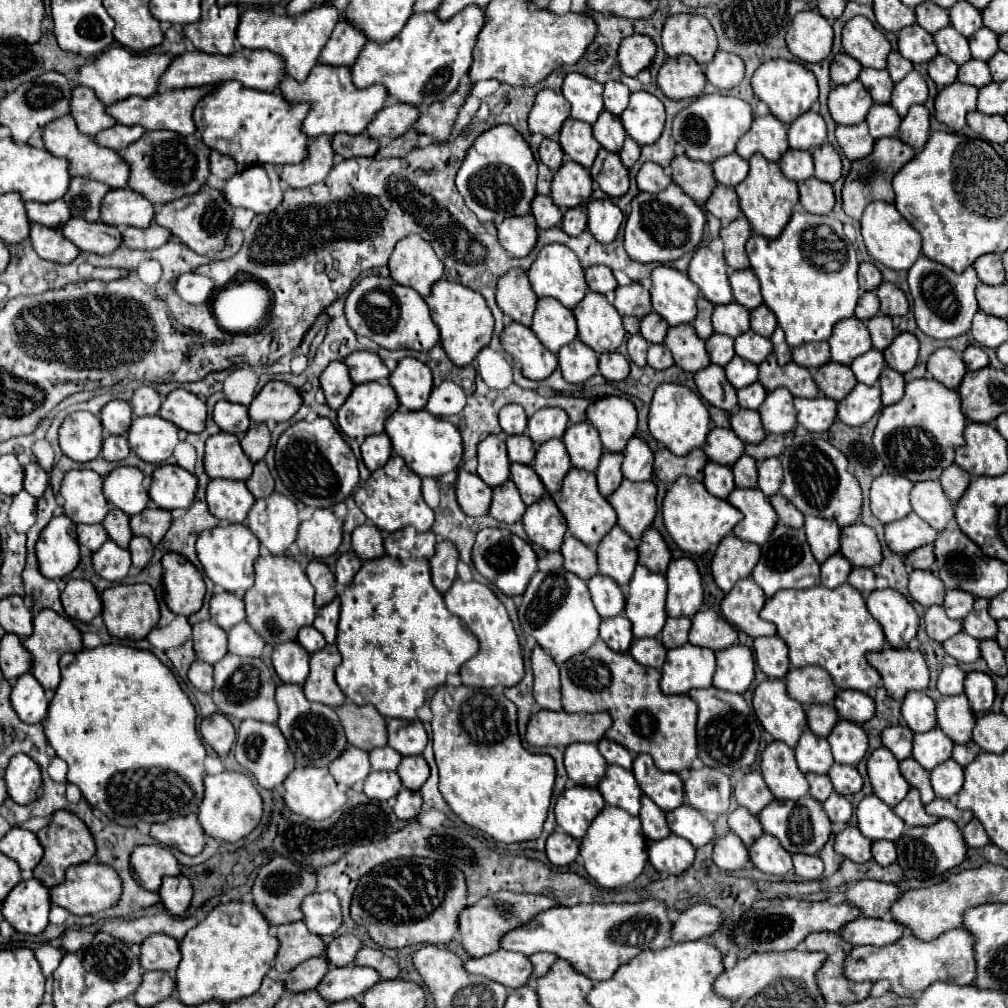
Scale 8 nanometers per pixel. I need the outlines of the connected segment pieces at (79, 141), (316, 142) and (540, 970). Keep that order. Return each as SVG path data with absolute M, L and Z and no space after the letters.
M59 117L51 123L47 123L47 127L43 127L43 143L45 149L55 155L55 157L65 157L69 161L69 175L71 177L85 177L85 179L93 179L99 183L105 183L111 189L117 187L127 187L127 179L129 179L129 165L123 163L121 155L115 151L107 151L105 147L97 145L93 141L93 137L87 137L83 133L77 131L77 125L73 121L73 117Z
M323 135L319 139L309 139L307 143L307 159L297 165L281 167L281 181L285 181L291 189L303 189L315 185L327 177L333 167L333 149L331 137Z
M535 953L535 955L529 955L529 961L533 965L533 975L531 975L531 979L525 985L531 985L535 981L535 977L545 975L547 969L551 967L551 963L557 961L557 957L551 955L551 953Z

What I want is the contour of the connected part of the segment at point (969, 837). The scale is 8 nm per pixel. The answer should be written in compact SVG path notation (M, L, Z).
M971 819L967 823L967 827L963 829L963 837L965 837L969 847L985 847L989 843L989 835L985 833L979 819Z

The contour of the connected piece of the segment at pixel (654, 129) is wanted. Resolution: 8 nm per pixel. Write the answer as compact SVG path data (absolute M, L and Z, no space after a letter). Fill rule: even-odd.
M637 91L631 93L631 101L623 111L621 121L629 137L633 137L639 145L651 145L663 133L665 107L655 95Z

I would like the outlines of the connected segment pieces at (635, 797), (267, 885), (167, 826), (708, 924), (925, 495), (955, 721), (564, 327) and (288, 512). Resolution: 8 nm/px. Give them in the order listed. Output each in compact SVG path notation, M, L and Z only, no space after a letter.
M609 765L605 777L599 783L599 791L607 801L607 805L621 807L631 815L639 815L641 789L631 771L619 765Z
M273 857L267 865L263 865L257 873L255 885L251 889L253 903L261 911L261 915L271 923L271 925L283 925L283 923L293 923L301 921L303 915L299 911L301 901L315 891L315 873L299 867L291 859L285 857Z
M195 813L169 819L167 823L153 823L151 837L165 847L179 849L185 855L199 855L205 847L205 831Z
M695 903L695 907L685 909L671 925L673 943L697 941L711 935L721 927L721 911L709 903Z
M939 481L915 483L911 491L911 505L913 511L937 531L947 529L947 525L953 521L953 505L947 501Z
M965 695L945 697L937 703L937 725L953 743L967 743L971 739L975 719Z
M551 297L537 301L531 329L535 331L539 341L555 355L563 345L571 343L577 337L573 311Z
M281 493L257 499L247 517L249 529L273 555L283 555L289 549L295 541L299 523L295 501Z

